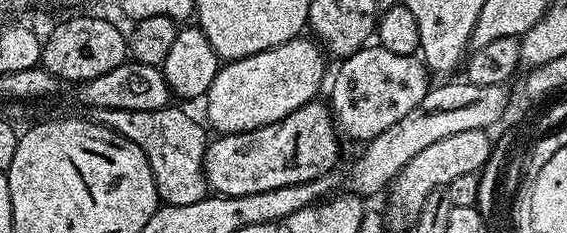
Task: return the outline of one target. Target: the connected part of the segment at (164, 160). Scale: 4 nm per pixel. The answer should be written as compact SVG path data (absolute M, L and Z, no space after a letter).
M172 104L153 112L96 110L93 118L111 130L118 130L121 136L133 140L133 144L143 149L157 192L166 205L195 204L209 194L207 174L203 171L209 134L202 121L194 122L177 106Z

